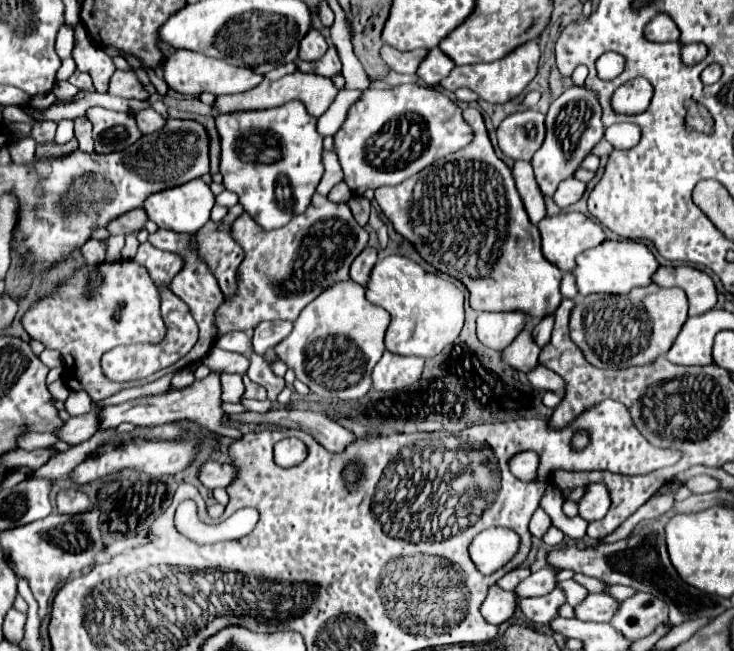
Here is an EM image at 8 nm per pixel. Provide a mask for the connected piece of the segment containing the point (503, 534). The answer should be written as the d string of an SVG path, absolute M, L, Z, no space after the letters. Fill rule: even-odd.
M492 527L478 533L470 547L470 559L480 573L494 573L518 551L518 535L504 527Z

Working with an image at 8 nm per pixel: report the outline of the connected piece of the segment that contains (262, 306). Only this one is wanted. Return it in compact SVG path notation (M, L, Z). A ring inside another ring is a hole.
M314 195L306 213L298 215L288 223L288 227L280 227L276 231L262 231L250 215L242 213L232 227L232 239L242 245L244 261L238 267L236 275L236 293L232 297L224 297L222 305L214 311L216 323L216 339L226 335L228 331L250 331L264 319L284 319L294 321L300 311L320 295L320 291L328 289L330 283L340 283L348 279L348 269L358 253L368 245L368 231L356 223L348 205L336 205L328 201L328 197Z

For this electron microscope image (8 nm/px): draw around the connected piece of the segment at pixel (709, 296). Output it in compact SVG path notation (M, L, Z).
M662 265L652 275L652 283L660 287L680 287L688 295L690 315L700 315L716 305L716 287L714 281L700 269L688 265Z

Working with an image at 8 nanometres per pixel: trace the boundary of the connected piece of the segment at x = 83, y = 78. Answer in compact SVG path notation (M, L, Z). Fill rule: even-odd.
M76 71L70 79L68 79L72 85L76 85L76 87L80 87L80 89L88 89L88 91L94 91L94 87L92 87L92 79L90 79L90 75L88 73L82 73L82 71Z

